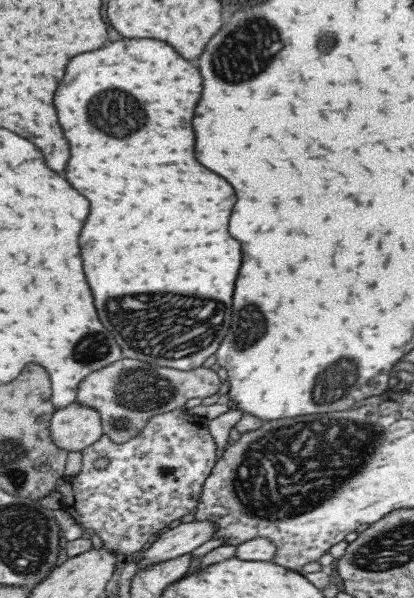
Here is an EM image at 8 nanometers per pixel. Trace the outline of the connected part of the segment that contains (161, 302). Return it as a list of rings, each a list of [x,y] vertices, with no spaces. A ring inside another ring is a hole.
[[[140,39],[140,40],[118,40],[112,42],[96,52],[84,52],[80,56],[74,56],[70,60],[70,66],[66,68],[66,76],[60,82],[56,90],[56,110],[58,110],[58,120],[64,130],[66,140],[70,142],[70,162],[66,168],[66,178],[68,182],[82,192],[90,200],[90,216],[82,228],[80,236],[80,250],[84,258],[84,274],[86,280],[92,288],[94,294],[94,304],[100,316],[100,322],[104,328],[114,336],[116,344],[122,348],[122,354],[134,360],[144,360],[146,364],[158,364],[158,366],[176,366],[176,358],[190,358],[196,364],[204,362],[205,358],[212,356],[226,336],[230,328],[230,312],[232,312],[232,292],[234,292],[234,280],[238,276],[238,268],[242,264],[242,248],[240,244],[230,236],[228,232],[228,218],[232,212],[232,206],[236,202],[234,188],[222,180],[216,172],[210,172],[204,168],[196,158],[194,158],[194,128],[192,128],[192,118],[194,118],[194,108],[202,96],[202,78],[196,66],[192,66],[188,60],[182,60],[174,47],[162,40]],[[134,300],[144,300],[146,302],[146,316],[142,310],[134,308]]]

